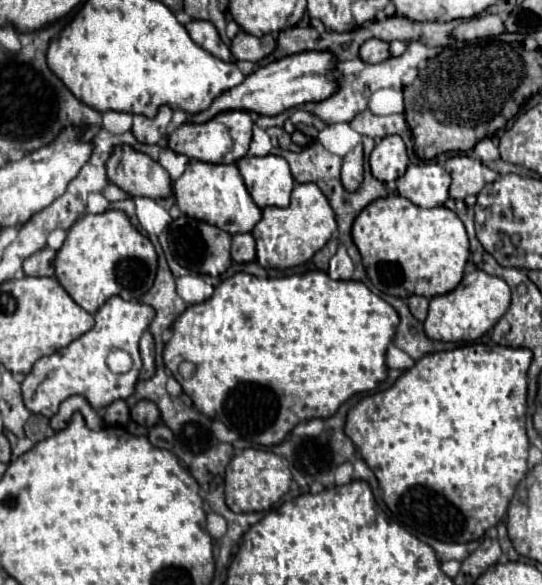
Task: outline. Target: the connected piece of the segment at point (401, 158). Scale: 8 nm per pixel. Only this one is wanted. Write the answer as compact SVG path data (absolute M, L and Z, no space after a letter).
M398 135L384 137L370 155L372 175L382 183L396 181L408 167L406 145Z

